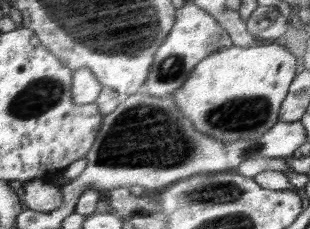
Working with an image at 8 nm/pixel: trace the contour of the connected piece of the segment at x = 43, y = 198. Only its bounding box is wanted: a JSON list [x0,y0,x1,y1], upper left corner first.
[22,180,63,212]

